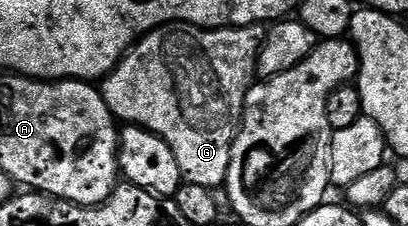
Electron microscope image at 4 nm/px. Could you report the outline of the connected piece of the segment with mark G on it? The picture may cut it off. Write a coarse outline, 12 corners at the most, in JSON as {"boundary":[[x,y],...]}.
{"boundary":[[164,23],[101,80],[116,120],[226,184],[262,23]]}

